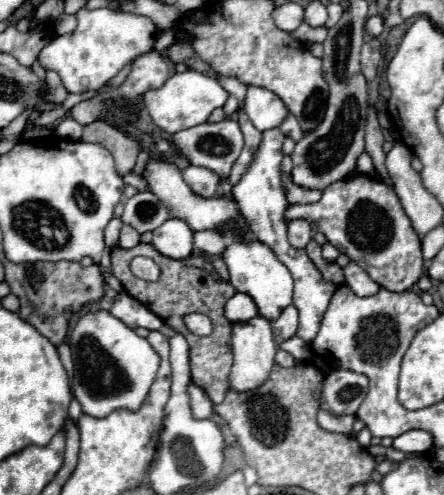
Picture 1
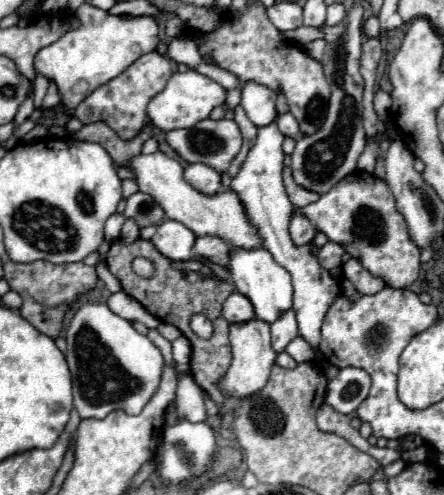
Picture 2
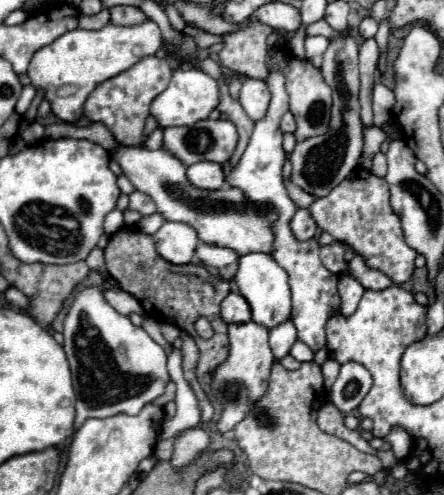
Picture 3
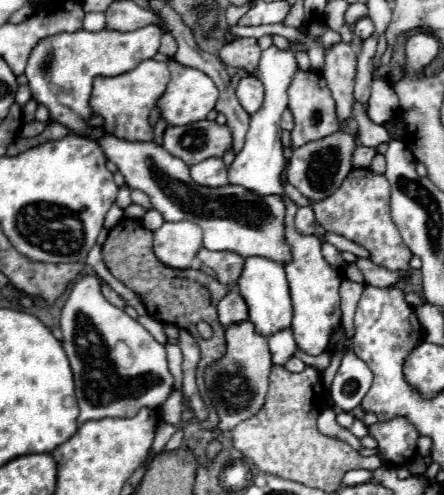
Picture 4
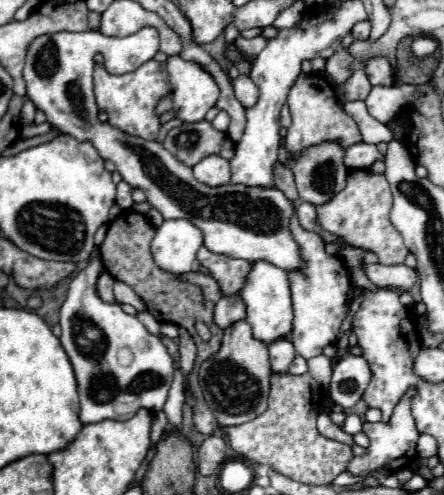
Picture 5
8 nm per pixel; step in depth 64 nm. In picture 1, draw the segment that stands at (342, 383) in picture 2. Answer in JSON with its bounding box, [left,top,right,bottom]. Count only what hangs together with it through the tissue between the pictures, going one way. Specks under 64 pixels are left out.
[320,370,368,414]

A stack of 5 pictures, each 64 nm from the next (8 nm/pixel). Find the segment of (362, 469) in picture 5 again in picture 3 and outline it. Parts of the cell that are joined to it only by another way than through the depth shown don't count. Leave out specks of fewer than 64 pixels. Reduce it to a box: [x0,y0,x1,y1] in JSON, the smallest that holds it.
[382,426,414,462]

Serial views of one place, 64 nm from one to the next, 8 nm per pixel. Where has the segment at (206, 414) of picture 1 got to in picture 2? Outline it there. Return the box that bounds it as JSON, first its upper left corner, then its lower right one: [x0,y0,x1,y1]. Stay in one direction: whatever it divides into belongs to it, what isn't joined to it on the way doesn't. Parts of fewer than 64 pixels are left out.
[176,376,206,422]

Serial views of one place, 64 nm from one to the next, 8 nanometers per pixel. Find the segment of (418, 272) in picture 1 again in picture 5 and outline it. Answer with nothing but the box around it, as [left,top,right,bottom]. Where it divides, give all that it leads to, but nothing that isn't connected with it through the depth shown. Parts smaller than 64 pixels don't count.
[318,170,408,264]

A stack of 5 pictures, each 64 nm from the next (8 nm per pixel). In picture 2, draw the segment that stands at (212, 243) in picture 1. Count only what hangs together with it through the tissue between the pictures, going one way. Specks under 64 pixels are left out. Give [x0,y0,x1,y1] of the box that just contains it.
[194,236,230,268]

